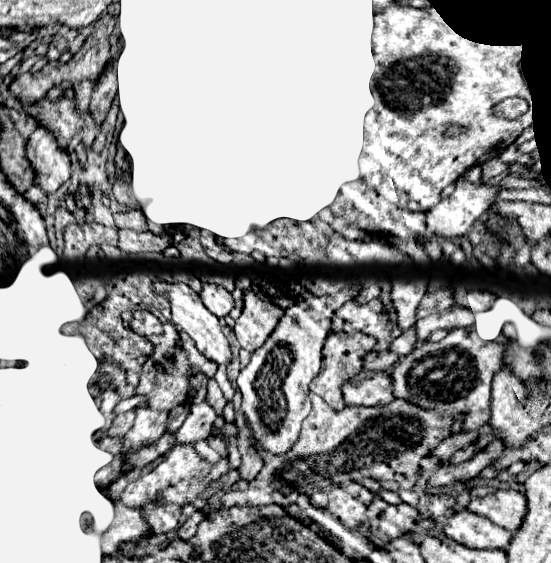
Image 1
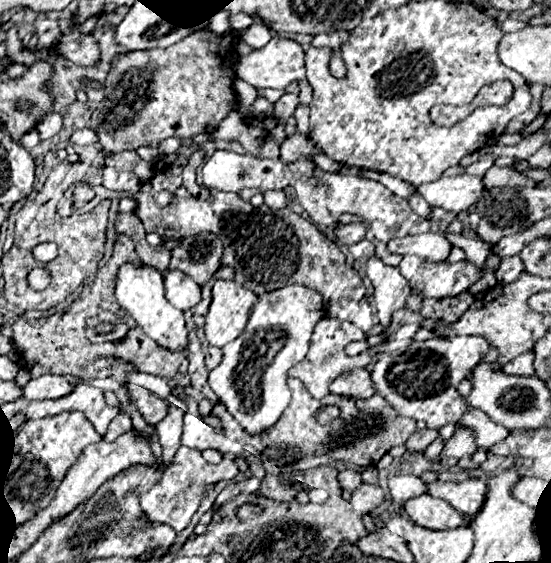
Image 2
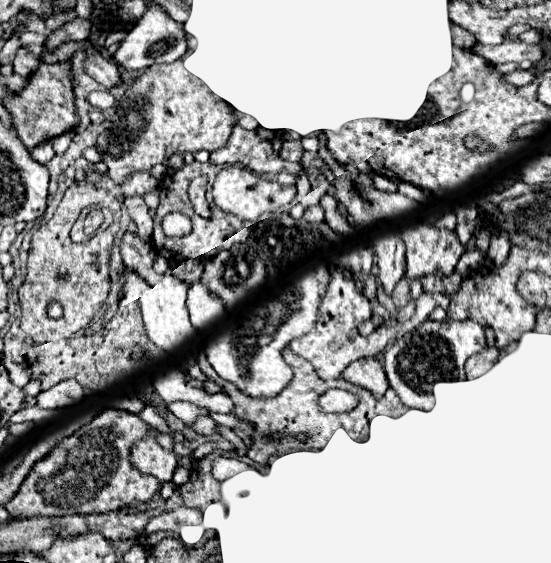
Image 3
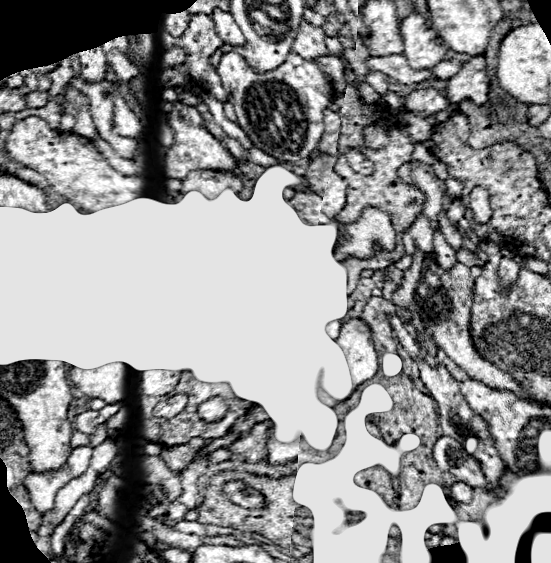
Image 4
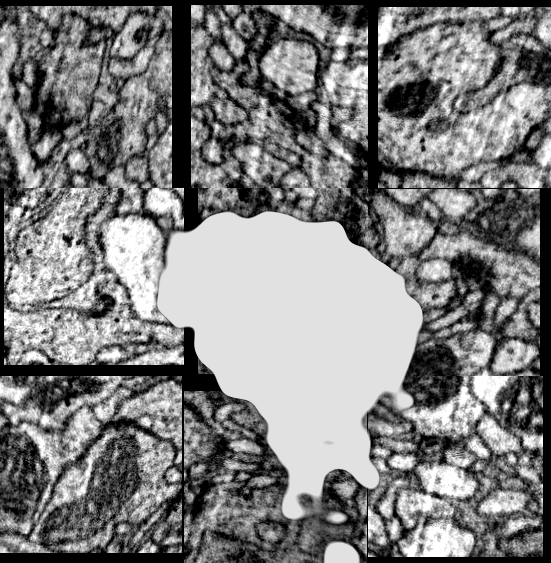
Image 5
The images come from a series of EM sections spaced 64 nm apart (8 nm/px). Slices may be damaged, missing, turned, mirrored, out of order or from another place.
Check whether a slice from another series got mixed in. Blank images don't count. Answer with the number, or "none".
none

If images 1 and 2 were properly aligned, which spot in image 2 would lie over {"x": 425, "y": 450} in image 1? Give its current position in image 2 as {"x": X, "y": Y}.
{"x": 395, "y": 439}

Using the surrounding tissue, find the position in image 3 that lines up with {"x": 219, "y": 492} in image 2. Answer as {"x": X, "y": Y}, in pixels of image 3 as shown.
{"x": 194, "y": 449}

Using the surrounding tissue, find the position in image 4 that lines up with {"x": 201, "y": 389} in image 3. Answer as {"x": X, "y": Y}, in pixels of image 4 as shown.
{"x": 422, "y": 256}

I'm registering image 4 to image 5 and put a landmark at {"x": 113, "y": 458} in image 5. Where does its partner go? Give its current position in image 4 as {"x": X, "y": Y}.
{"x": 497, "y": 346}

